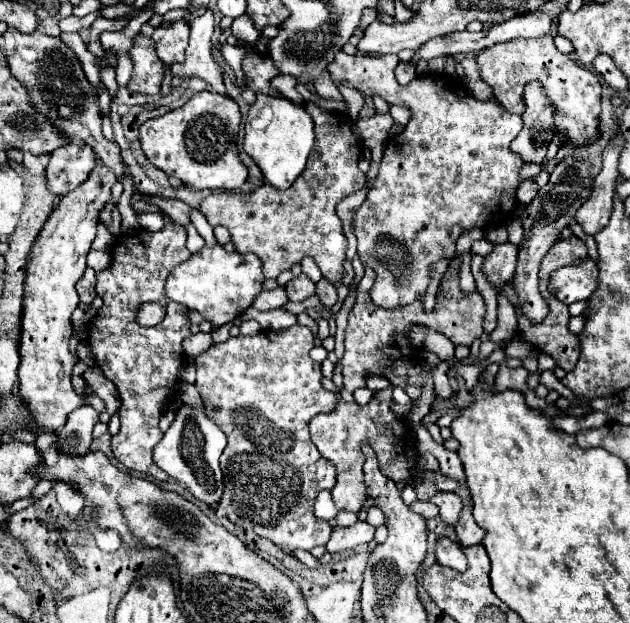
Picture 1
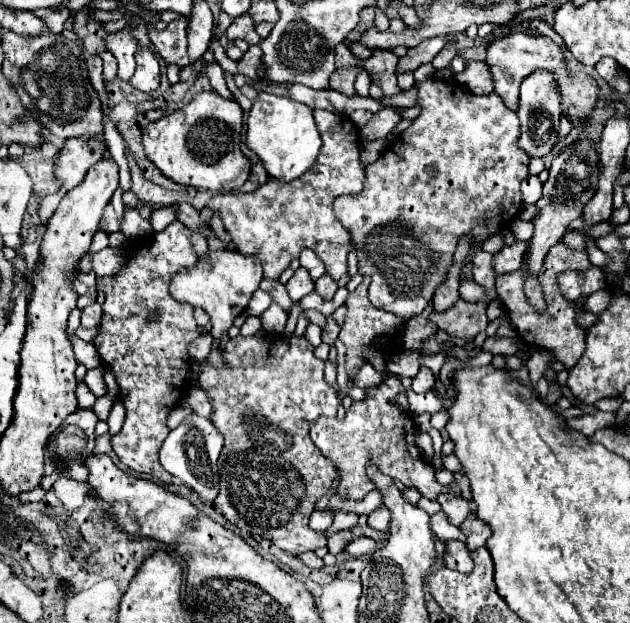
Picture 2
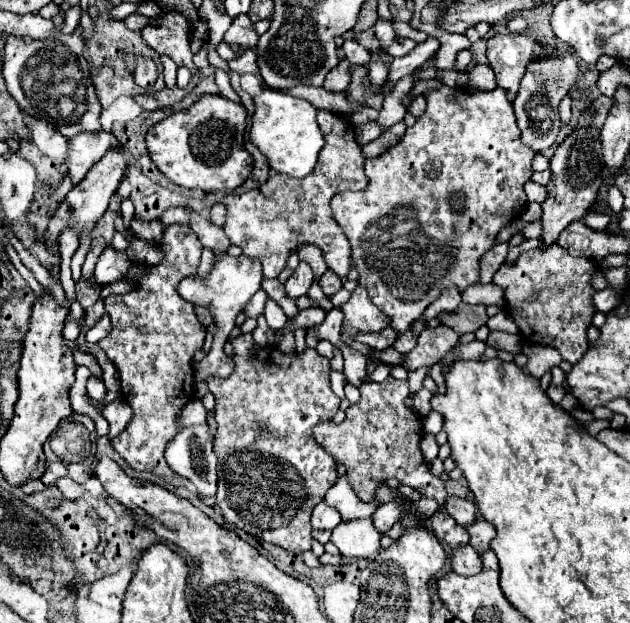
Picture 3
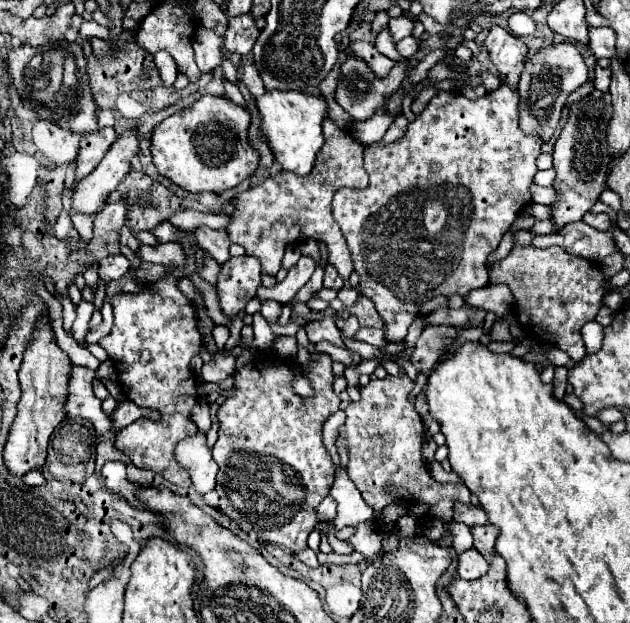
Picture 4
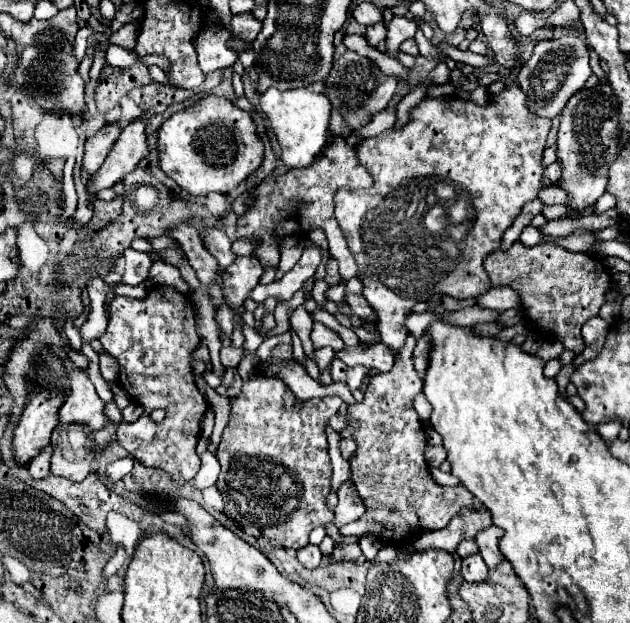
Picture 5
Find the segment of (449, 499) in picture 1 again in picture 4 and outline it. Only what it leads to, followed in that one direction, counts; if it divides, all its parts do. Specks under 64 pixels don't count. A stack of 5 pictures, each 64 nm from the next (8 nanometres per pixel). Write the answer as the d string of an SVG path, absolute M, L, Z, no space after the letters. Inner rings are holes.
M462 502L454 504L454 520L462 522L466 526L478 526L478 524L488 522L488 518L486 518L486 514L484 514L484 510L480 506L462 504Z

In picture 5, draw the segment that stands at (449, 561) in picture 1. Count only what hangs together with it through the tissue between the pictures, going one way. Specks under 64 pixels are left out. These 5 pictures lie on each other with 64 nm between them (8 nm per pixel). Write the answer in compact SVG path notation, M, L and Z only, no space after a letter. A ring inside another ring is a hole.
M472 554L468 558L462 558L462 570L460 570L460 574L462 574L462 578L466 582L480 584L488 576L488 566L484 564L484 560L482 560L480 554Z

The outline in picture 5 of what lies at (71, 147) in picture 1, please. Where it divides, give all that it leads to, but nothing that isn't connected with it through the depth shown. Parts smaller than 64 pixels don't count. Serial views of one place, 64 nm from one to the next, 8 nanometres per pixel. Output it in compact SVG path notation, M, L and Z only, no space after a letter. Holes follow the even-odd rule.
M106 124L92 138L86 140L86 144L84 144L84 158L82 158L82 176L84 178L92 176L100 168L102 160L106 158L106 154L112 148L112 144L118 140L120 130L122 128L118 124Z

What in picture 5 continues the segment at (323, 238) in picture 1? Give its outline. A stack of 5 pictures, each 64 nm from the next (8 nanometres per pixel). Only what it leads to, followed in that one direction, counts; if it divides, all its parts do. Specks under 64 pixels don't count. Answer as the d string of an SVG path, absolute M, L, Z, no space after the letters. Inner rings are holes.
M328 134L328 144L324 152L312 162L312 166L304 170L288 170L282 176L266 176L262 184L258 184L252 190L254 200L248 204L246 212L238 216L236 222L236 238L238 240L252 240L258 244L254 250L254 256L260 260L260 264L266 268L278 268L280 260L280 242L284 236L298 234L298 228L308 234L314 228L322 228L328 244L330 244L330 256L338 260L340 264L340 276L344 280L350 280L358 274L358 266L354 262L354 256L350 254L344 234L340 232L340 226L334 218L334 202L332 196L338 188L350 186L350 188L370 188L372 176L368 170L358 162L356 148L346 142L342 136Z

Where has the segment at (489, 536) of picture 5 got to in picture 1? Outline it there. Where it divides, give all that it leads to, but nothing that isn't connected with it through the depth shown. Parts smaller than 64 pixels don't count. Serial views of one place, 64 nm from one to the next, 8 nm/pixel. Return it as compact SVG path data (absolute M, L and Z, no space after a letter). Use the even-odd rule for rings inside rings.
M466 500L462 512L460 512L460 520L458 520L458 528L456 534L458 534L458 540L460 544L466 548L466 546L474 546L474 544L480 544L482 538L484 538L484 530L474 522L472 518L472 504Z

